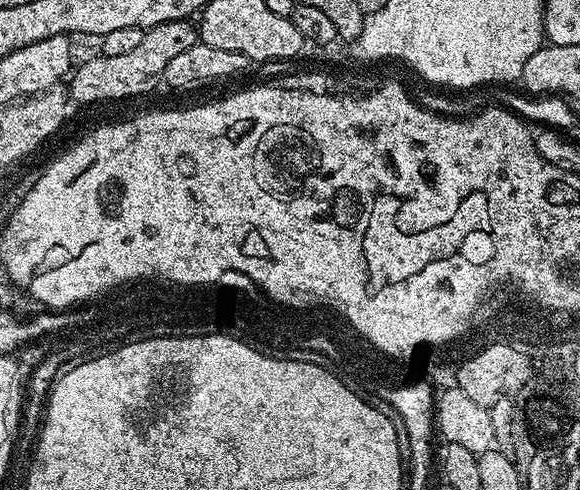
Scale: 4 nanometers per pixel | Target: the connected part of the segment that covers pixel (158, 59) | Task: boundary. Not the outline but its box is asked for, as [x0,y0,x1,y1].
[70,19,198,104]

